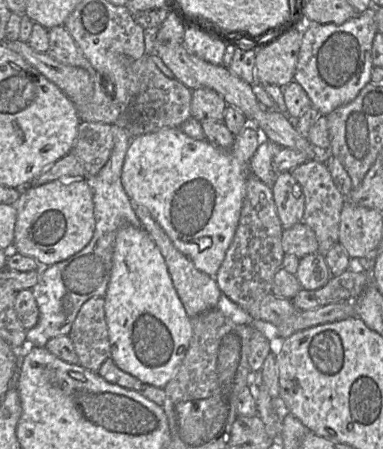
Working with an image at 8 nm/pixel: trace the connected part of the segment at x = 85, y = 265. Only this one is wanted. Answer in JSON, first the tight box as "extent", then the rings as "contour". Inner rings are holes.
{"extent":[19,123,144,359],"contour":[[[121,123],[111,124],[114,147],[110,158],[99,173],[92,179],[95,229],[86,247],[70,258],[42,267],[37,284],[31,288],[39,310],[38,323],[26,332],[26,340],[19,349],[19,359],[31,347],[44,347],[54,337],[68,336],[81,306],[90,298],[104,297],[110,281],[113,252],[117,232],[122,226],[144,229],[134,211],[134,204],[121,181],[122,167],[131,136]],[[68,298],[71,309],[64,309],[63,299]]]}

